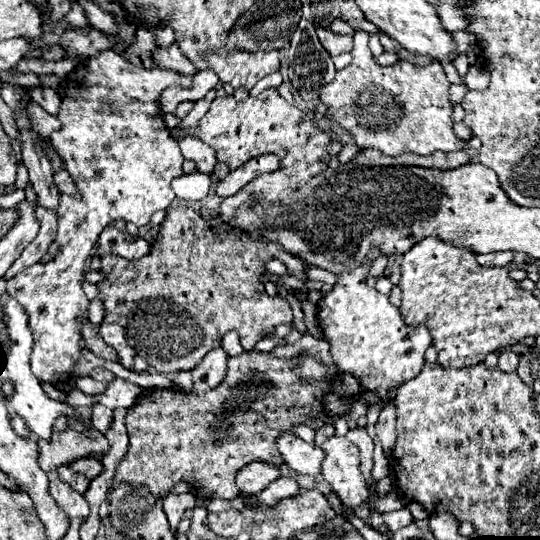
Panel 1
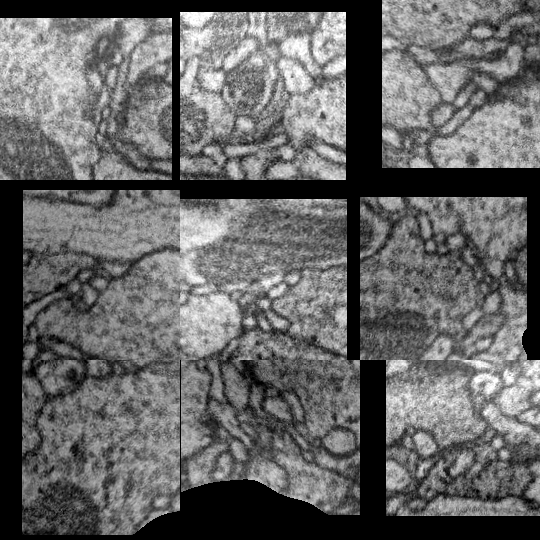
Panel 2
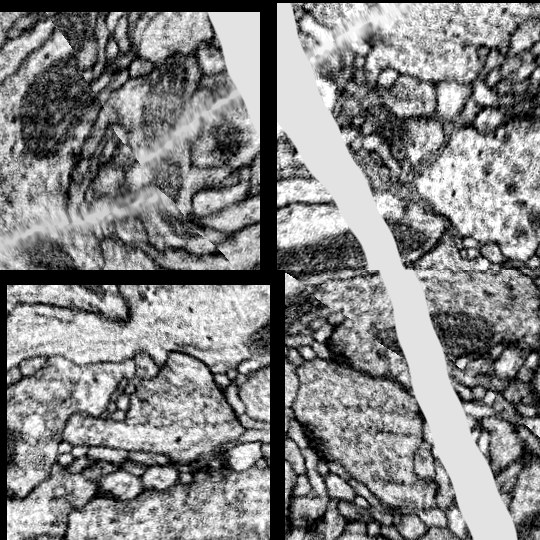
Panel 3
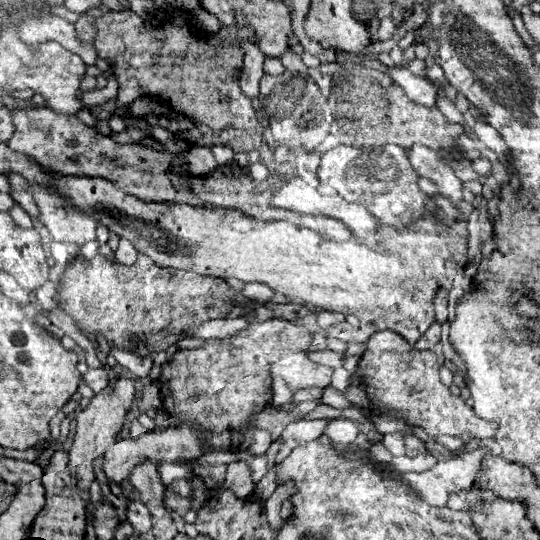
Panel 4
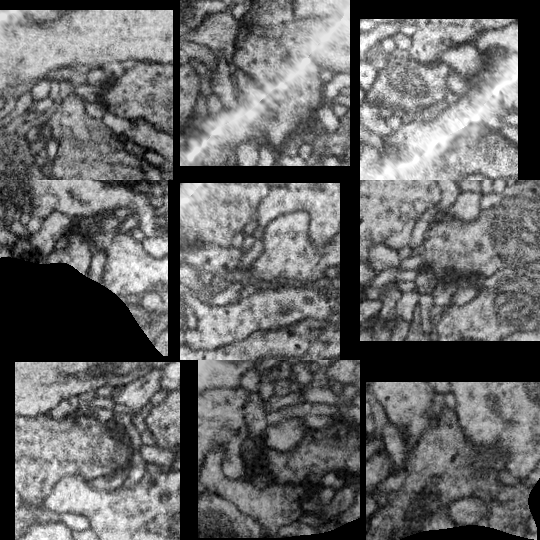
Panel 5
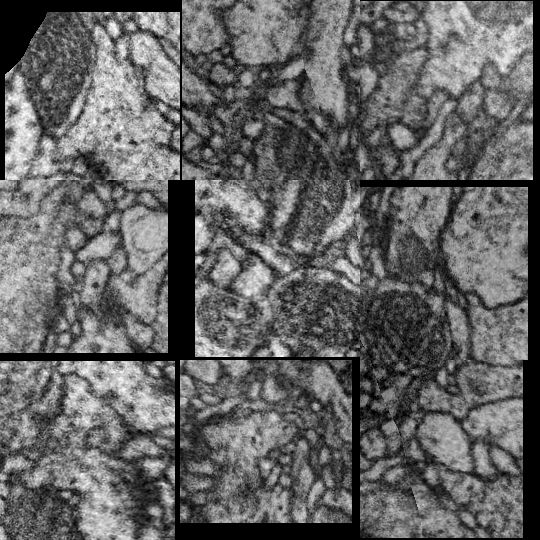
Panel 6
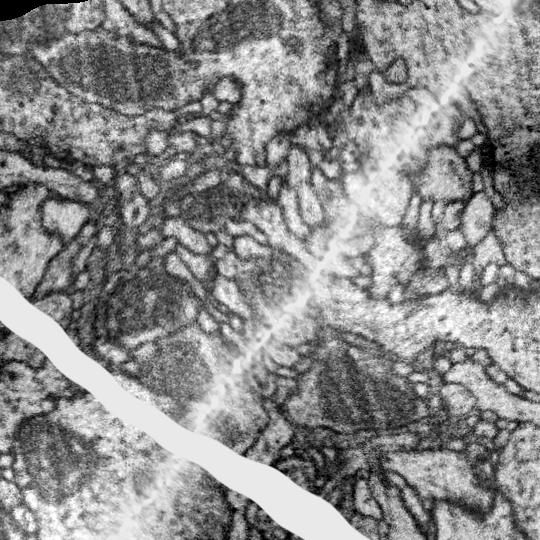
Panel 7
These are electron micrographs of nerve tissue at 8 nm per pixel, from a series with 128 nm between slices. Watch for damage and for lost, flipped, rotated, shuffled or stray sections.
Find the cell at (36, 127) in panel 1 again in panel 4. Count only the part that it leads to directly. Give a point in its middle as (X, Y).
(417, 277)

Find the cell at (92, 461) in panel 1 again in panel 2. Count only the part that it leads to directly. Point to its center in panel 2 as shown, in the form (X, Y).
(534, 417)

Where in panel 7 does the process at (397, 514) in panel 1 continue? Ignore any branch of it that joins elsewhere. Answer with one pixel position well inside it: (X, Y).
(24, 393)

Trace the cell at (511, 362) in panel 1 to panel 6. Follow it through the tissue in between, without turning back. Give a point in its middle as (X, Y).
(372, 442)

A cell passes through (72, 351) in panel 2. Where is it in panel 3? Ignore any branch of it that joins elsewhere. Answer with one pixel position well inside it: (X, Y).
(147, 459)

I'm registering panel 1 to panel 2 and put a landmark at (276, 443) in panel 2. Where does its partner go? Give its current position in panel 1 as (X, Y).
(329, 492)

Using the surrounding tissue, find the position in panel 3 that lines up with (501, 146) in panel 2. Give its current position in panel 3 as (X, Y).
(485, 180)

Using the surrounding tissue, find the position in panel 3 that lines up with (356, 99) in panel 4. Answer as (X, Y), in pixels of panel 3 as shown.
(158, 110)

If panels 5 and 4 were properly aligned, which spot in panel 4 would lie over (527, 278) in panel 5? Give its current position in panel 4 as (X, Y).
(359, 160)

